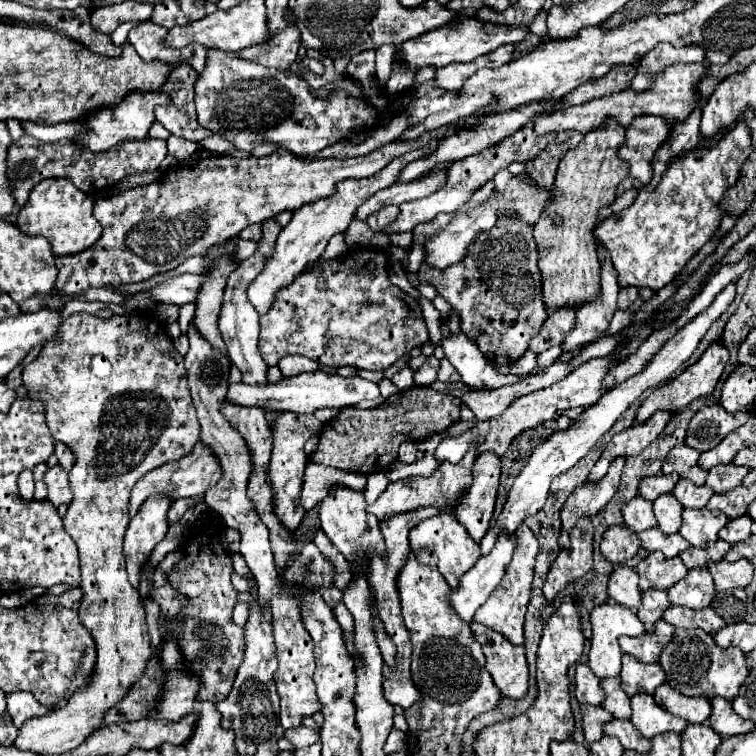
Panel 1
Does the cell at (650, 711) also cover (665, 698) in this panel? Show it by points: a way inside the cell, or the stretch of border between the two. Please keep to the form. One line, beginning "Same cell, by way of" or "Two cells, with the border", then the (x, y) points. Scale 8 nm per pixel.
Two cells, with the border (653, 695), (656, 704), (660, 708), (674, 716), (683, 718), (687, 723)

